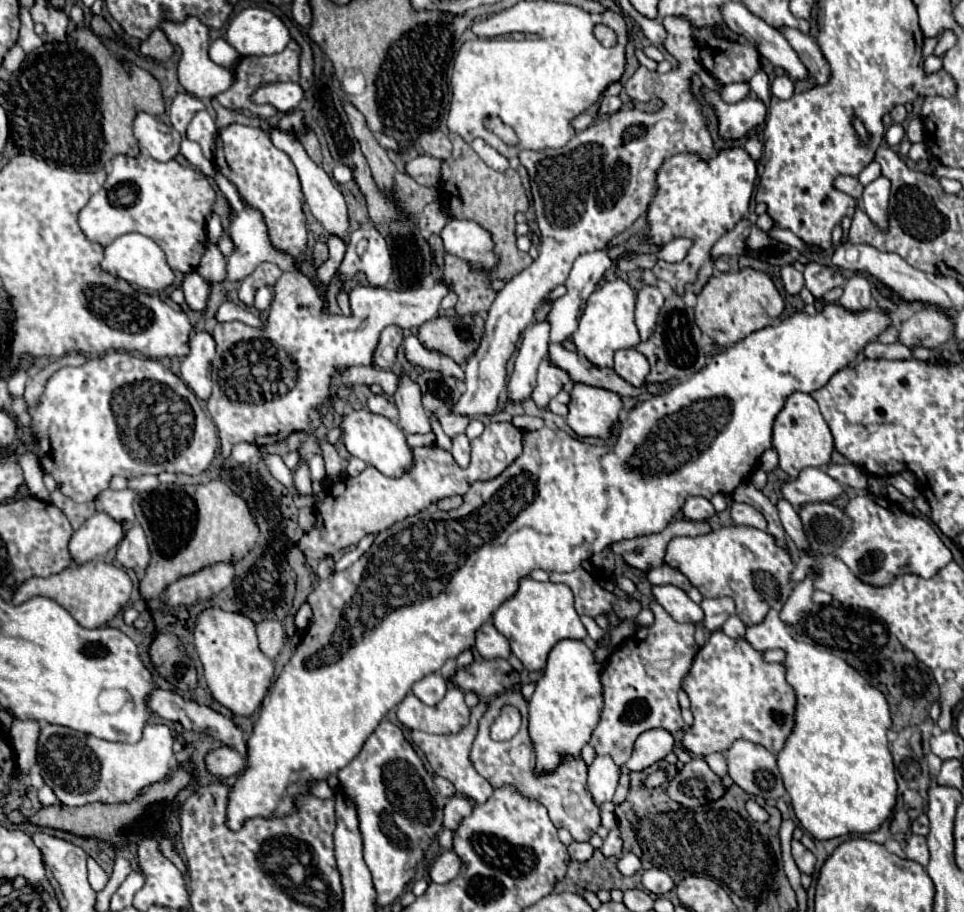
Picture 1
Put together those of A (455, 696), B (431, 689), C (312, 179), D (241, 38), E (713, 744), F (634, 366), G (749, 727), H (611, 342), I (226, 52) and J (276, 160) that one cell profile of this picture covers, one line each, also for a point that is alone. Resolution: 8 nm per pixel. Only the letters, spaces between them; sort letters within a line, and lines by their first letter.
A
B
C
D
E G
F
H
I
J

